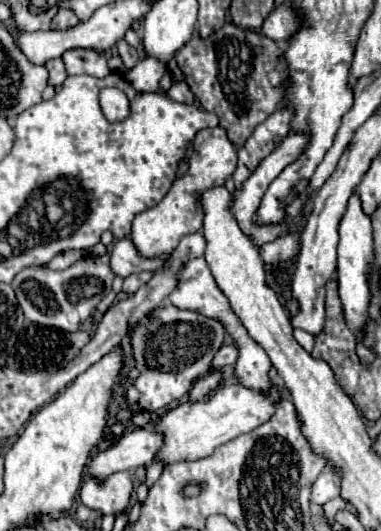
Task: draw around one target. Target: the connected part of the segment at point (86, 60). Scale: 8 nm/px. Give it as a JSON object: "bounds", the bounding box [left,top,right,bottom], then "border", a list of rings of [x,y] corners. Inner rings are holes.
{"bounds":[62,49,110,79],"border":[[[70,49],[62,55],[66,63],[68,75],[92,75],[98,79],[104,79],[110,75],[110,69],[106,65],[106,57],[92,51],[92,49]]]}

